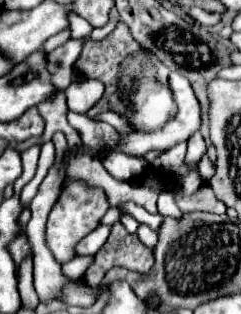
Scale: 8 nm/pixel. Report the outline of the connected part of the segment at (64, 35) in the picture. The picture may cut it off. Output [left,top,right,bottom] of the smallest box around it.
[43,29,71,54]

